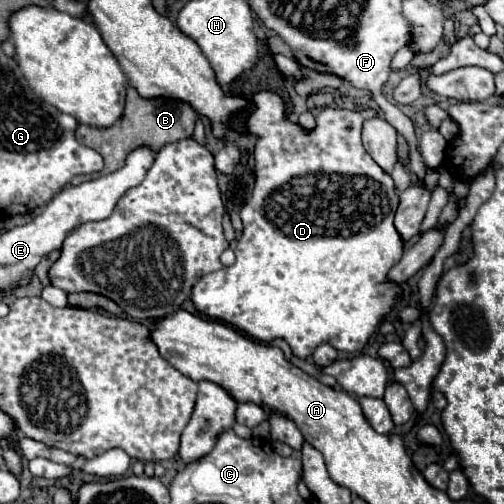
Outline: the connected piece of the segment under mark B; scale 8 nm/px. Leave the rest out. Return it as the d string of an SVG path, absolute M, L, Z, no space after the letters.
M127 88L127 106L125 106L125 112L121 116L119 122L115 122L115 126L109 126L109 128L91 128L91 126L85 126L85 124L79 124L77 126L77 140L83 144L83 146L89 146L93 148L95 152L99 152L105 160L105 166L101 172L93 172L93 174L81 174L81 176L75 176L71 180L73 186L81 184L81 182L87 182L87 180L93 180L93 178L99 178L103 174L109 174L109 172L115 172L119 168L125 166L125 158L131 150L139 148L139 138L143 138L143 142L155 142L155 146L165 146L169 142L177 142L177 140L185 140L185 138L191 138L193 134L193 128L195 128L195 120L197 120L197 114L193 112L193 108L185 102L177 102L177 100L169 100L169 98L155 98L155 100L145 100L137 94L135 88Z

